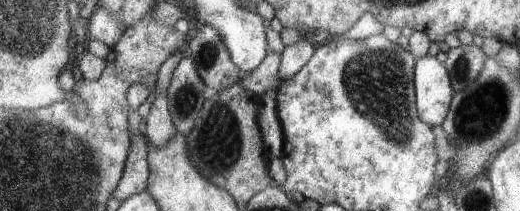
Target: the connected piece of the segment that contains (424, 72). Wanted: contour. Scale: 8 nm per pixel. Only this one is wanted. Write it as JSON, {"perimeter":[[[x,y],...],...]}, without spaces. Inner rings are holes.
{"perimeter":[[[426,56],[419,60],[415,67],[416,106],[419,111],[420,120],[435,126],[443,126],[455,94],[450,74],[446,66],[438,58]]]}

